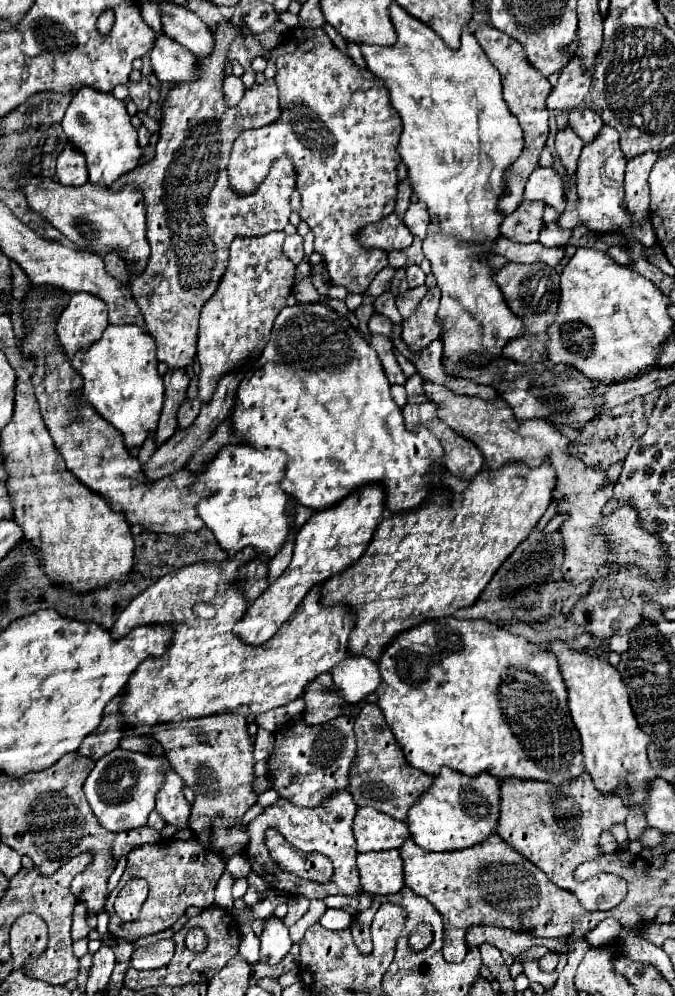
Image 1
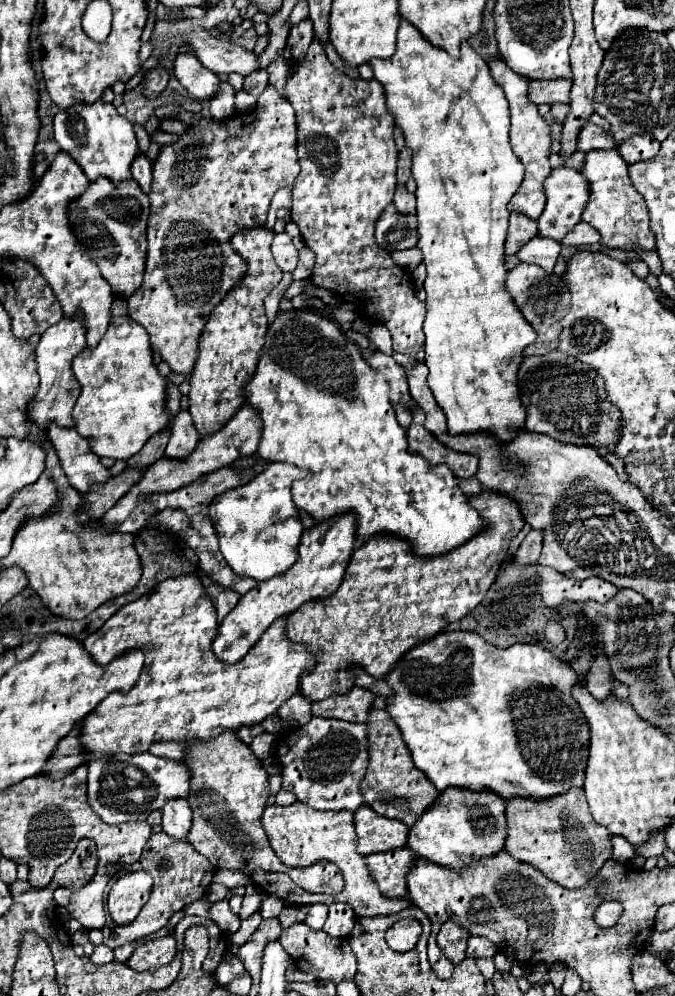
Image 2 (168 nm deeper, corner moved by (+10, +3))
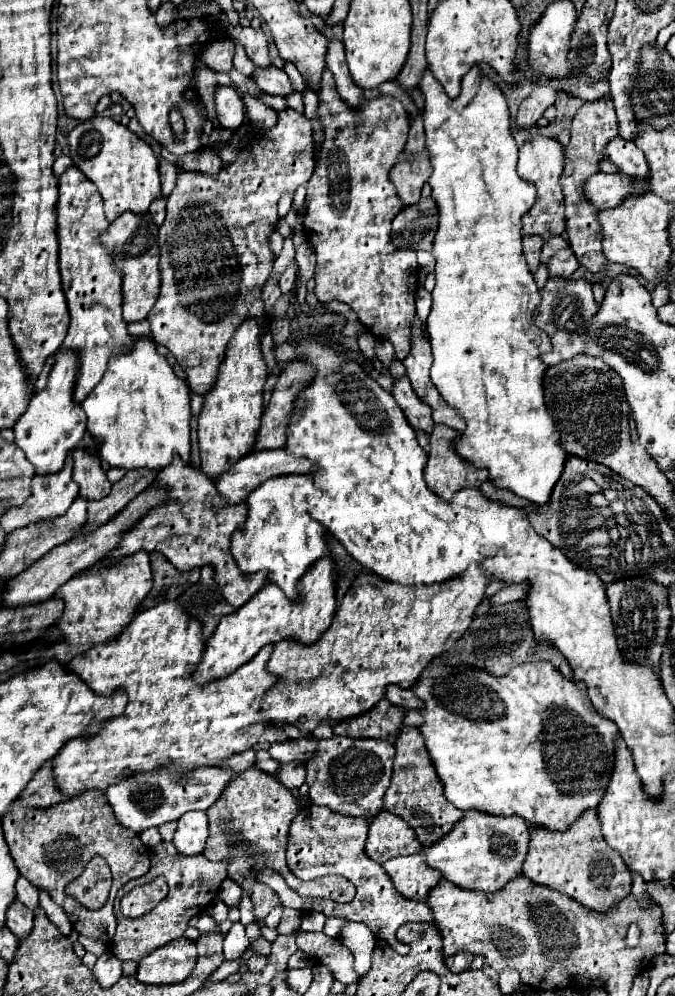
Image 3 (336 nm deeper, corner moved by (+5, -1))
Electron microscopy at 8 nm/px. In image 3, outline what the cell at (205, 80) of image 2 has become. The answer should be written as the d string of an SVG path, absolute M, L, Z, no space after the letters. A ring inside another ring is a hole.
M217 85L213 101L215 101L215 111L217 111L219 123L225 129L235 131L245 119L245 105L243 105L239 93L235 91L235 87Z

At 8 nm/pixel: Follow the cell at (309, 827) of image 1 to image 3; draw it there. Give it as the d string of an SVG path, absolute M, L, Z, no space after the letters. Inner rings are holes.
M305 805L291 821L289 841L287 841L287 865L293 875L301 879L315 879L323 875L343 875L355 887L357 895L351 903L333 903L329 899L307 899L307 909L321 911L323 915L341 915L349 921L365 923L375 937L385 939L389 945L397 943L395 931L399 925L409 921L427 921L433 923L433 915L427 903L409 901L399 895L383 871L383 867L365 855L365 839L367 839L369 823L363 817L349 817L339 815L327 807Z

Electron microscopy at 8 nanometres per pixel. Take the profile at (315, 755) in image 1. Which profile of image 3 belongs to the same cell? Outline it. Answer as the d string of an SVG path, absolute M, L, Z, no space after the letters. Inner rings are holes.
M341 735L317 739L317 751L305 763L309 799L315 805L329 807L331 811L347 813L351 817L375 817L383 809L383 795L393 773L393 755L393 745L383 739L349 739Z

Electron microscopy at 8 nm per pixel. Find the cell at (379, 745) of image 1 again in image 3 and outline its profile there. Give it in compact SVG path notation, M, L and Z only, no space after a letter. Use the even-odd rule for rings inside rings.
M403 727L395 739L395 761L393 761L393 777L391 785L383 797L383 809L395 813L405 819L417 833L421 845L431 845L441 839L453 823L457 823L463 815L443 797L443 785L431 765L431 757L425 749L425 741L415 727Z

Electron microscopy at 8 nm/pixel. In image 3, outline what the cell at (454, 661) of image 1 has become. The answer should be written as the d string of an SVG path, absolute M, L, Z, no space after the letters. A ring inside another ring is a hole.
M443 657L435 659L433 663L429 663L421 677L415 681L415 685L411 687L411 691L423 701L423 707L419 709L419 713L423 715L423 725L419 725L419 733L425 739L427 751L431 755L433 767L443 783L445 789L445 797L457 807L457 809L477 809L477 811L485 811L485 813L495 813L495 815L519 815L523 817L529 825L539 825L539 827L547 827L547 829L557 829L563 831L567 829L585 809L589 807L597 807L605 787L609 783L609 773L613 769L613 739L617 733L617 727L603 717L601 713L595 711L595 707L591 705L589 697L587 697L587 687L583 685L583 681L571 681L565 679L559 669L555 669L549 661L535 661L535 663L523 663L513 667L507 675L503 677L491 677L491 673L483 673L483 669L475 669L471 665L449 665Z

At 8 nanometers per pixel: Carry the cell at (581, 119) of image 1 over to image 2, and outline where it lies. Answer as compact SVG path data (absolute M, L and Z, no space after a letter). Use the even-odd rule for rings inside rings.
M596 115L590 117L590 121L582 127L582 133L578 135L578 151L594 151L594 149L616 149L616 141L610 131L610 123Z

